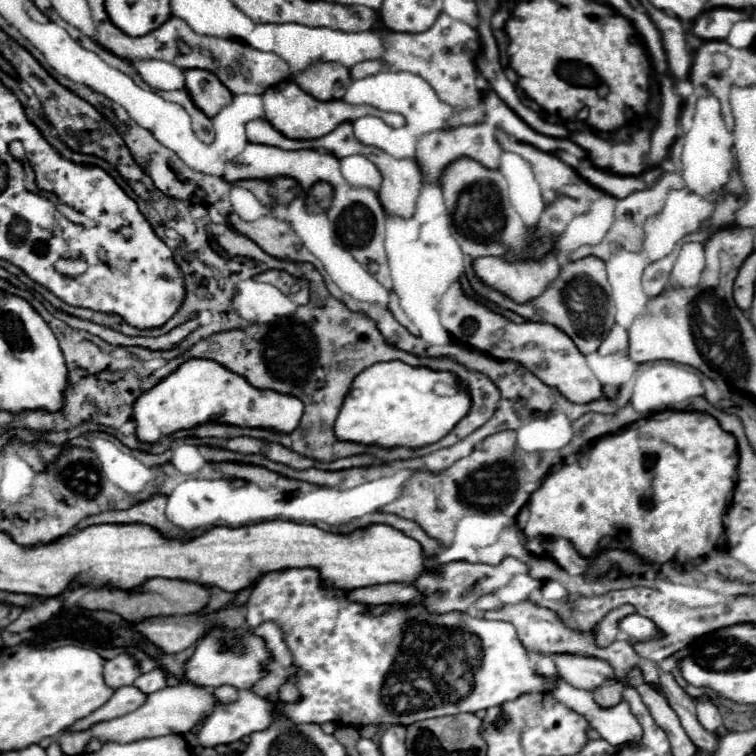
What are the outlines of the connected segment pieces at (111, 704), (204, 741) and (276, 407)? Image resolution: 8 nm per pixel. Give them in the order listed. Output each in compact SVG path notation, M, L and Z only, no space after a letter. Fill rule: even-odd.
M135 686L117 688L113 692L113 696L101 708L97 708L95 712L91 712L87 718L77 720L71 728L67 728L67 732L81 732L81 728L91 728L93 724L99 724L101 720L113 720L117 716L129 714L135 708L139 708L145 702L145 698L147 696L143 692L139 692Z
M239 690L239 700L235 704L219 704L215 708L215 712L207 718L207 722L203 724L203 728L193 734L185 734L185 740L189 742L189 746L203 746L203 748L215 748L219 744L231 744L241 740L243 736L249 736L251 732L257 730L265 730L271 720L273 720L273 712L279 712L279 706L269 704L267 700L255 696L251 690Z
M211 360L183 362L171 376L161 380L149 392L143 392L133 406L133 420L137 424L135 436L147 444L155 444L159 438L177 430L189 430L207 424L209 420L241 428L265 428L279 434L291 434L301 416L301 400L271 390L257 390L245 378Z

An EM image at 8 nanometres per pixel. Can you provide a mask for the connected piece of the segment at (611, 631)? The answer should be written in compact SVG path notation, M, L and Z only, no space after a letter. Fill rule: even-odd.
M629 604L611 611L602 620L596 632L596 644L600 647L609 646L620 634L618 623L627 615L635 613L635 608Z

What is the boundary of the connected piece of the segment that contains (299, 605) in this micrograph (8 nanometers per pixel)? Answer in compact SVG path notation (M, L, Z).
M297 568L297 570L287 570L287 572L275 572L275 574L267 574L251 592L249 600L247 600L247 624L251 628L259 626L265 620L275 620L283 632L285 632L285 642L289 646L289 650L293 652L295 664L299 666L297 672L297 686L301 690L301 702L299 704L285 704L281 702L281 710L293 720L293 722L315 722L315 724L323 724L323 722L339 722L345 726L367 726L367 724L413 724L417 720L425 720L425 718L435 718L435 716L447 716L447 714L461 714L461 712L477 712L477 710L485 710L491 708L495 704L507 702L507 700L515 700L521 694L527 692L551 692L557 700L561 700L565 706L569 706L571 710L583 714L591 726L601 734L603 740L607 740L613 746L625 746L625 744L637 744L637 740L641 740L643 736L643 728L641 724L637 724L637 718L633 716L633 712L629 712L629 704L625 704L625 700L621 704L617 704L615 708L601 708L595 704L593 700L593 692L589 690L579 690L569 686L567 682L563 682L561 678L555 684L549 684L547 680L539 678L531 668L529 668L529 658L525 648L521 646L521 642L517 640L515 628L509 622L491 622L491 620L483 620L483 618L471 618L467 614L459 614L459 612L451 612L451 614L443 614L443 616L431 616L427 614L421 606L415 606L411 610L391 610L385 616L365 616L365 608L363 604L355 604L345 600L345 592L343 590L323 590L319 586L319 574L311 568Z

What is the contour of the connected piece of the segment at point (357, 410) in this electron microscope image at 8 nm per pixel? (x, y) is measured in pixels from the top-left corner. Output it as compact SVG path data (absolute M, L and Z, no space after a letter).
M379 362L363 370L351 384L349 394L343 400L341 412L335 420L335 436L341 442L355 442L365 446L379 446L379 448L423 448L433 442L439 442L445 434L453 430L453 426L469 412L471 398L463 390L453 396L437 396L433 386L443 382L443 374L433 372L429 368L411 368L403 362Z

